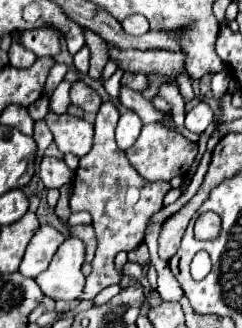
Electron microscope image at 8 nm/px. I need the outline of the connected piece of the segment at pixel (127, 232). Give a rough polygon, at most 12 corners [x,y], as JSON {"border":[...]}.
{"border":[[102,103],[70,209],[88,211],[98,249],[78,301],[120,283],[114,257],[144,241],[170,183],[150,183],[114,141]]}

